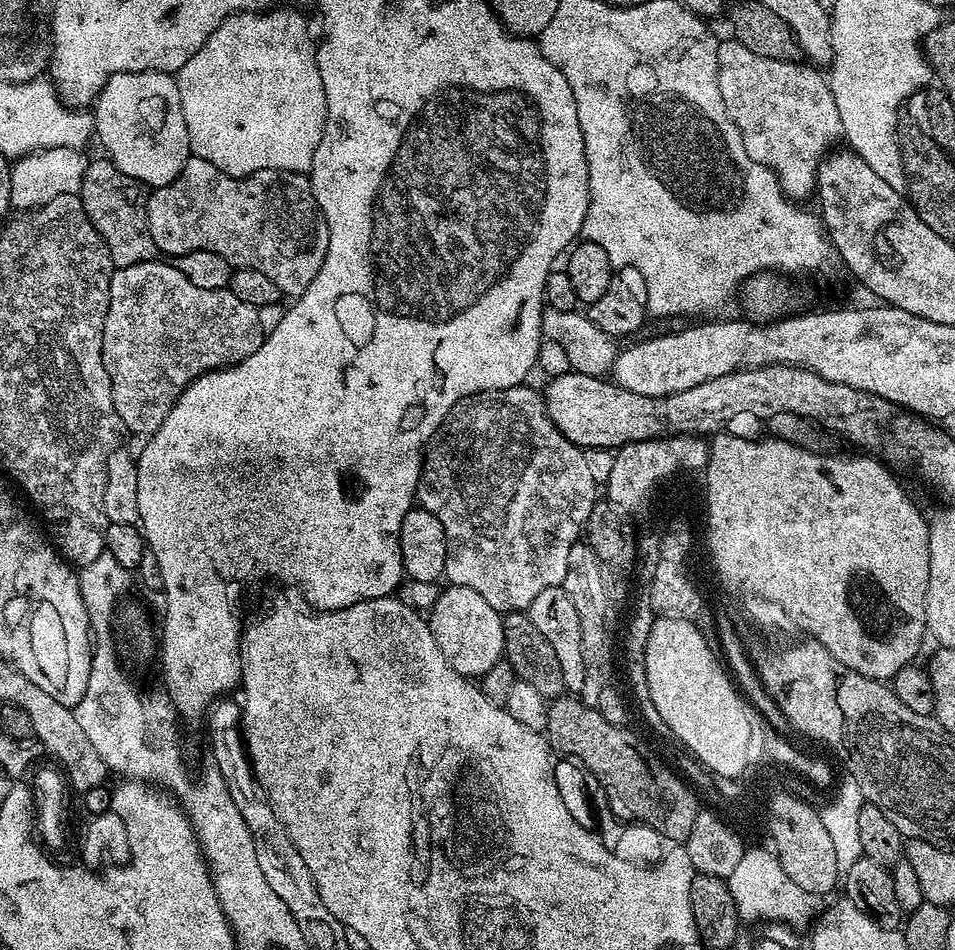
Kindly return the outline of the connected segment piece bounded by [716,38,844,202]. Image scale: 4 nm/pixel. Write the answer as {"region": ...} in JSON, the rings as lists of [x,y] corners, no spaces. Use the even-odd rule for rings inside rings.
{"region":[[[735,38],[727,39],[728,40],[721,39],[716,46],[718,50],[718,90],[722,90],[722,102],[726,106],[726,114],[734,122],[734,126],[742,138],[742,146],[746,146],[746,154],[750,154],[750,158],[754,158],[754,162],[766,166],[775,174],[780,183],[781,192],[788,197],[789,201],[801,202],[800,200],[806,199],[811,192],[813,195],[813,193],[817,191],[816,171],[820,169],[820,162],[829,155],[830,149],[833,147],[831,144],[834,143],[836,139],[839,141],[844,134],[842,118],[838,118],[838,106],[834,102],[832,85],[825,77],[823,80],[823,78],[816,73],[819,71],[817,71],[815,67],[809,66],[807,63],[794,60],[775,60],[774,58],[766,58],[762,54],[754,54],[754,50],[742,46]]]}

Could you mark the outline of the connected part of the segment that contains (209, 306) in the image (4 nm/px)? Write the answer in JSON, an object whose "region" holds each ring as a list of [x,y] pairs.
{"region":[[[154,259],[150,262],[135,264],[134,266],[116,268],[113,271],[110,278],[110,302],[108,303],[108,313],[106,314],[104,333],[102,334],[102,362],[106,366],[106,374],[110,378],[114,410],[118,410],[118,418],[121,425],[127,431],[129,428],[130,431],[137,432],[140,438],[151,436],[152,433],[158,430],[158,426],[162,426],[162,422],[166,422],[166,414],[170,414],[170,410],[178,402],[180,395],[198,377],[205,376],[208,372],[219,372],[223,369],[231,368],[232,365],[250,358],[250,354],[254,354],[258,350],[258,346],[262,346],[266,335],[266,328],[260,325],[261,309],[234,298],[234,294],[229,292],[227,288],[222,290],[202,290],[202,286],[194,286],[194,282],[190,282],[190,278],[186,278],[186,274],[179,272],[172,263],[160,263],[159,259]]]}

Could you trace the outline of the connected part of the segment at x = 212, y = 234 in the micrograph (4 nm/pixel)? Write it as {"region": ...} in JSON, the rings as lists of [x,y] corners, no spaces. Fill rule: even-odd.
{"region":[[[191,155],[186,166],[170,182],[147,193],[148,225],[150,234],[165,257],[210,250],[232,264],[233,269],[249,268],[267,274],[278,285],[281,294],[288,298],[301,296],[314,282],[314,274],[322,270],[328,249],[328,227],[312,193],[312,181],[299,172],[265,170],[255,176],[231,176],[218,166]]]}

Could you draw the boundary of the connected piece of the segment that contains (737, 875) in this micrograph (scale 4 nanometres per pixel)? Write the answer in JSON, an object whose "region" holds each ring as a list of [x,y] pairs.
{"region":[[[749,847],[745,850],[742,862],[738,862],[734,874],[726,878],[741,921],[773,920],[776,924],[789,924],[792,928],[807,929],[821,915],[821,897],[802,890],[802,886],[797,886],[788,877],[786,870],[782,870],[775,851],[765,848]]]}

